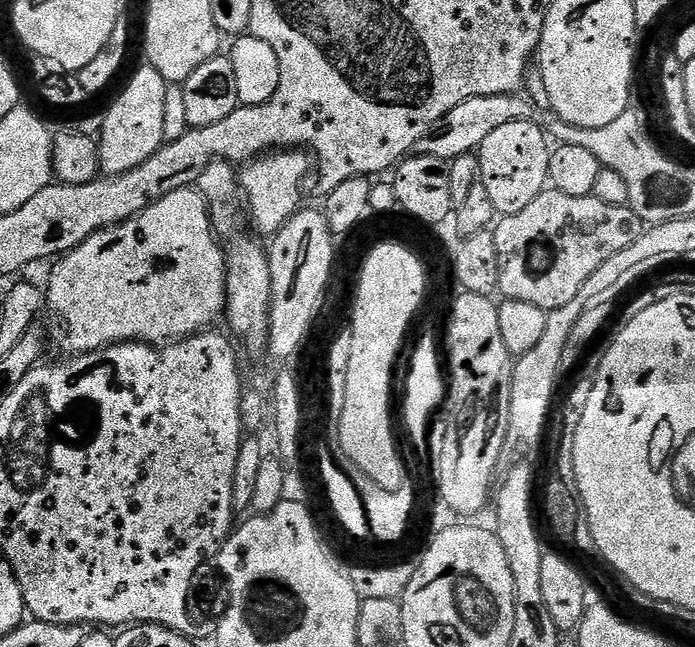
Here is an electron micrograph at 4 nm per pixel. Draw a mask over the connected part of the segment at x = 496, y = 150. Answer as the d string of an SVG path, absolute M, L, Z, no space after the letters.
M535 119L506 122L506 126L489 134L478 149L479 183L486 186L486 194L490 194L490 202L494 202L494 210L500 216L522 214L549 187L550 140L545 129L536 123Z

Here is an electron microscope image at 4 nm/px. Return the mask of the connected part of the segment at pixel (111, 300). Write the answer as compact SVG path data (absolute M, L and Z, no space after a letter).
M195 187L174 190L174 194L166 194L166 198L155 200L150 207L142 210L142 214L86 238L86 242L82 242L74 250L64 253L52 266L52 277L48 280L48 288L46 284L46 308L49 313L56 312L56 320L60 323L60 344L68 351L68 354L96 352L99 348L108 348L112 344L139 342L163 346L177 340L187 340L189 336L194 336L197 332L211 329L215 325L212 323L219 316L221 319L228 307L226 252L217 237L215 228L212 227L212 214L208 211L208 204Z

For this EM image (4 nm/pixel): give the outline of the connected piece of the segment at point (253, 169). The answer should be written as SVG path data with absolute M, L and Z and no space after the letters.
M276 150L251 161L239 173L243 195L250 205L251 223L253 220L257 230L265 232L265 237L275 236L291 216L301 211L300 191L308 180L308 171L311 168L313 171L314 164L307 151Z

